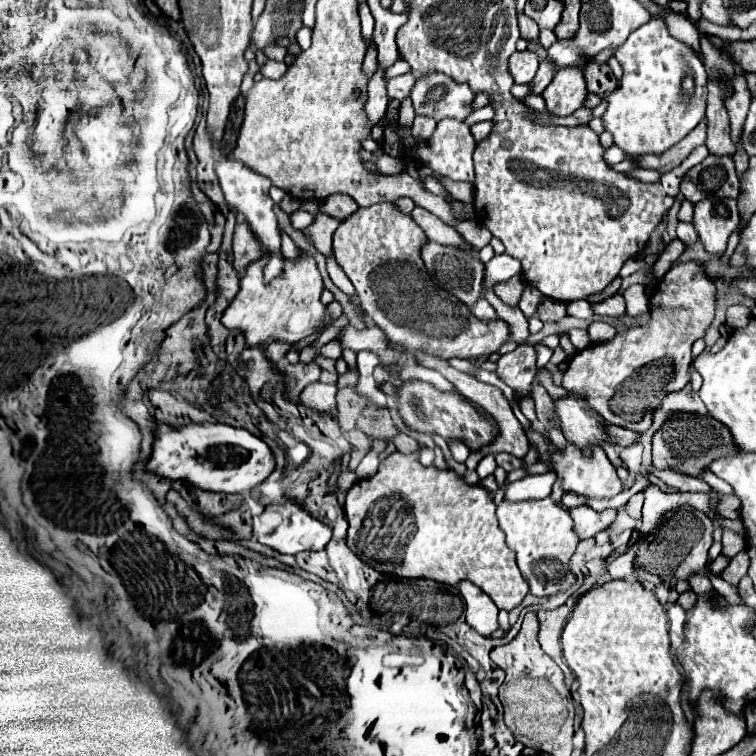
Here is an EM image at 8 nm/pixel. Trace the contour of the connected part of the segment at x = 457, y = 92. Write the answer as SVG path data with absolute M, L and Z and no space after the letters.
M445 74L421 76L411 90L411 100L417 116L427 116L433 120L455 118L465 120L471 112L473 92L465 84L457 84Z

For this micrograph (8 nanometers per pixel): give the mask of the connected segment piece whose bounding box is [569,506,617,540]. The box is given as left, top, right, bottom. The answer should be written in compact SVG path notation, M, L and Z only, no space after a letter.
M579 506L579 508L571 508L569 510L575 526L579 528L581 540L583 538L591 538L595 536L599 530L607 528L615 518L617 518L617 510L603 510L603 512L595 512L589 506Z

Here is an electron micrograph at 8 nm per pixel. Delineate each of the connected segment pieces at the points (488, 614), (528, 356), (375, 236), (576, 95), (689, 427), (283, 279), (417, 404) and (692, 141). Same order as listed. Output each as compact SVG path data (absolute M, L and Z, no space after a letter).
M461 580L459 582L459 592L465 598L467 604L467 622L483 636L491 636L497 628L497 614L499 608L495 606L495 602L473 582L469 580Z
M517 346L513 352L501 354L495 374L519 394L529 394L537 370L537 352L533 346Z
M393 202L359 208L339 224L333 234L333 254L357 290L363 312L405 350L421 350L451 360L495 354L509 342L509 324L501 318L479 320L467 304L437 288L425 270L421 248L429 238L411 214L401 212Z
M567 66L561 68L543 98L547 108L555 116L571 116L577 108L581 108L587 100L587 82L585 82L585 68L583 66Z
M677 412L653 436L653 466L659 470L675 470L689 476L701 476L713 460L735 454L739 454L739 448L733 444L731 430L721 426L721 422L711 416Z
M265 252L259 260L247 266L245 276L241 278L241 290L223 314L223 324L227 328L239 328L245 334L249 346L269 344L273 340L283 340L293 344L297 340L303 340L305 336L323 332L325 306L319 302L323 282L315 258L307 252L299 252L299 256L293 260L283 258L283 272L269 284L265 284L263 270L265 262L269 262L269 256L271 254Z
M405 382L399 388L399 412L403 416L403 420L421 432L437 432L441 434L445 440L447 438L457 438L461 442L465 442L471 450L477 450L485 444L489 444L491 440L497 438L497 430L491 426L485 418L481 418L477 414L477 410L463 400L457 400L457 394L445 394L435 390L433 386L429 386L427 382Z
M707 120L701 122L701 126L697 126L697 130L693 130L693 134L689 134L677 146L673 146L673 150L667 150L661 156L641 156L641 158L637 158L637 162L641 168L669 172L669 170L677 168L697 146L705 144L705 138L707 138Z

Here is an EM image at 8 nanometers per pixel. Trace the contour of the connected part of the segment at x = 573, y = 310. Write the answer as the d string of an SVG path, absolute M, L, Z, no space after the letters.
M589 300L585 302L571 302L567 304L569 308L569 314L575 316L575 318L591 318L595 312L593 312L593 304Z

